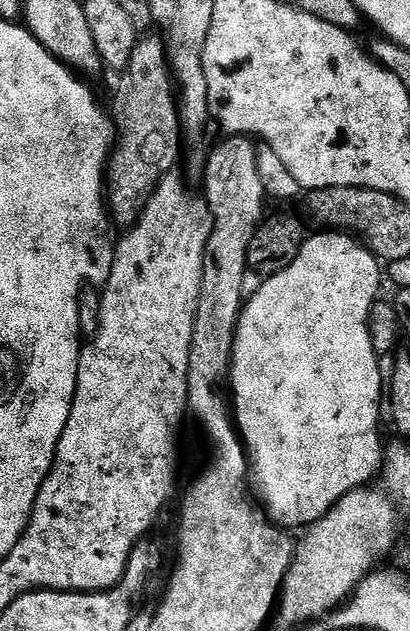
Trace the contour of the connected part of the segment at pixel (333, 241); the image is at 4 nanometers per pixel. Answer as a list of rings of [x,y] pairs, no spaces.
[[[313,232],[301,244],[299,256],[283,272],[264,279],[259,292],[249,294],[237,325],[237,335],[233,345],[233,372],[231,375],[231,405],[235,411],[237,429],[244,441],[251,463],[251,482],[256,497],[270,522],[282,528],[301,526],[308,528],[328,512],[347,492],[360,490],[370,485],[378,477],[383,461],[381,430],[377,425],[383,422],[383,370],[377,367],[379,355],[371,348],[369,335],[369,313],[373,303],[378,301],[383,282],[382,263],[358,239],[340,232]]]

